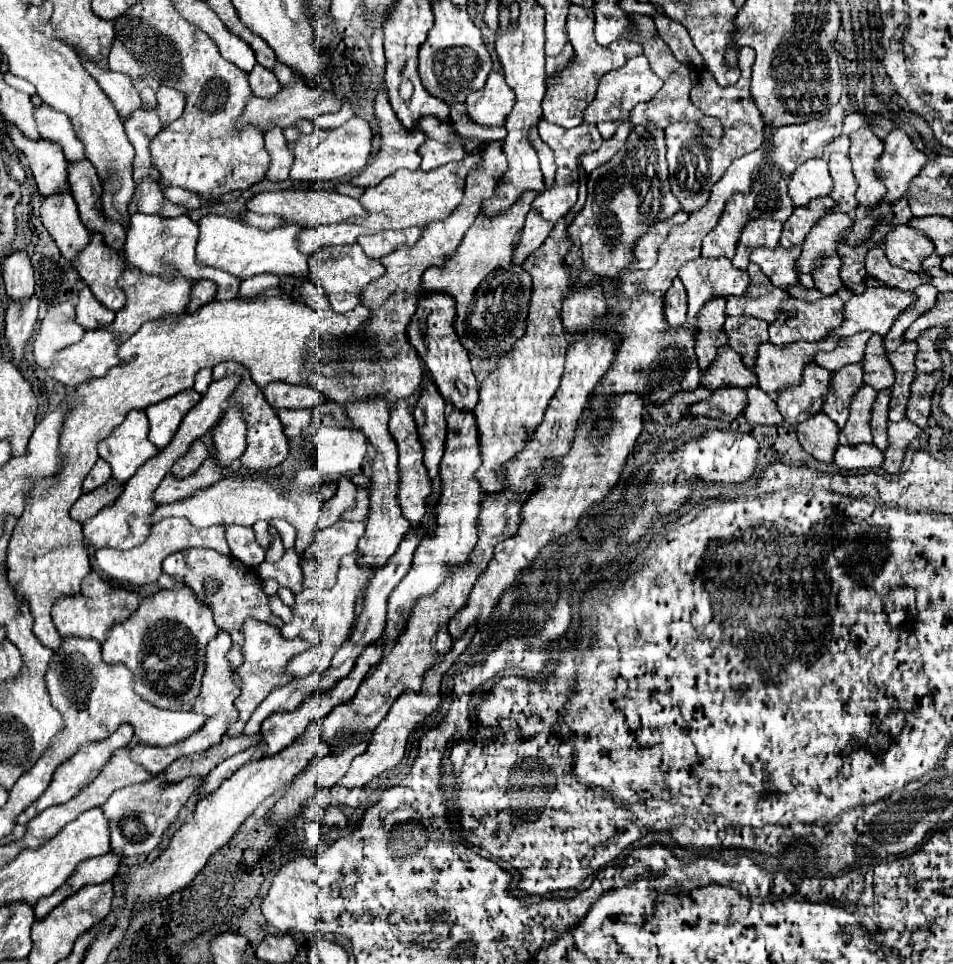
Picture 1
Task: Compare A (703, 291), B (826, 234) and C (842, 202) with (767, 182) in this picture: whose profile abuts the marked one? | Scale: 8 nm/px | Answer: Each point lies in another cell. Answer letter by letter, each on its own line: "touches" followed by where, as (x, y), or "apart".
A: touches (715, 256)
B: apart
C: apart

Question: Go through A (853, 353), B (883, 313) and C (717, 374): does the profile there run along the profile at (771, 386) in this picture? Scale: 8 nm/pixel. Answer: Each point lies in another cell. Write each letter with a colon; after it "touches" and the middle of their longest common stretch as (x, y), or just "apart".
A: touches (825, 350)
B: touches (833, 336)
C: touches (754, 374)

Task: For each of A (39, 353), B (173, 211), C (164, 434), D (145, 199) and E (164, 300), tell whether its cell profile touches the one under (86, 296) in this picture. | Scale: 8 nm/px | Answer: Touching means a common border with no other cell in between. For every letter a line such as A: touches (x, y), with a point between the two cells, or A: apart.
A: touches (76, 319)
B: apart
C: apart
D: apart
E: touches (109, 322)

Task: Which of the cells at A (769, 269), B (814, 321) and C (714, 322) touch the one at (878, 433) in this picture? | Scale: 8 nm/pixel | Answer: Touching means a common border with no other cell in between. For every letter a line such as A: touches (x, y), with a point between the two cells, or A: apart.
A: apart
B: apart
C: apart

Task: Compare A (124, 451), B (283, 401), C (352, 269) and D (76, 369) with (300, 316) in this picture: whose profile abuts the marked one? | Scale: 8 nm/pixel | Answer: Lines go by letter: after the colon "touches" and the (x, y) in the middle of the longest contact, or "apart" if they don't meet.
A: touches (115, 428)
B: touches (285, 382)
C: touches (342, 312)
D: touches (104, 373)

